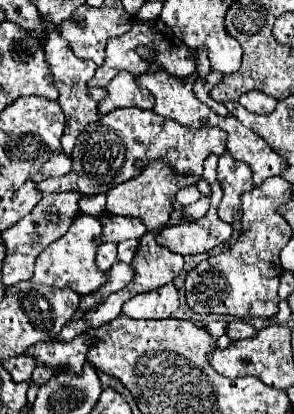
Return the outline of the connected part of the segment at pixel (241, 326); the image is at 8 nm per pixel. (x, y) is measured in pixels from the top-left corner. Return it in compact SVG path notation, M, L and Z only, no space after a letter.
M232 321L226 325L226 335L236 341L236 339L246 339L252 337L256 333L256 329L252 325L248 325L246 321Z

